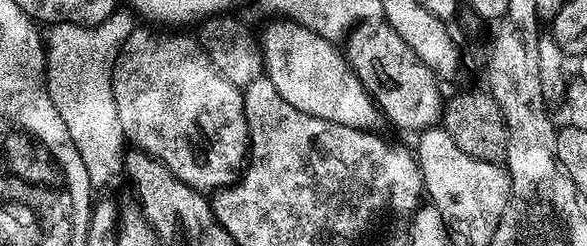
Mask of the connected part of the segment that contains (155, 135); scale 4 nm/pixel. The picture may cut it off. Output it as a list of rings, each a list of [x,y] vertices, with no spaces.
[[[135,27],[128,35],[128,39],[122,44],[122,50],[118,53],[118,62],[114,65],[114,94],[116,95],[116,111],[120,115],[120,127],[126,137],[127,142],[135,150],[149,154],[155,160],[166,165],[176,179],[183,181],[188,187],[199,191],[214,189],[213,191],[222,191],[227,187],[233,186],[234,181],[242,173],[242,164],[247,164],[248,150],[250,144],[250,124],[246,121],[246,102],[244,93],[239,86],[233,85],[228,79],[210,61],[210,57],[202,50],[201,44],[193,36],[177,37],[177,32],[162,31],[166,33],[153,33],[150,29]]]

